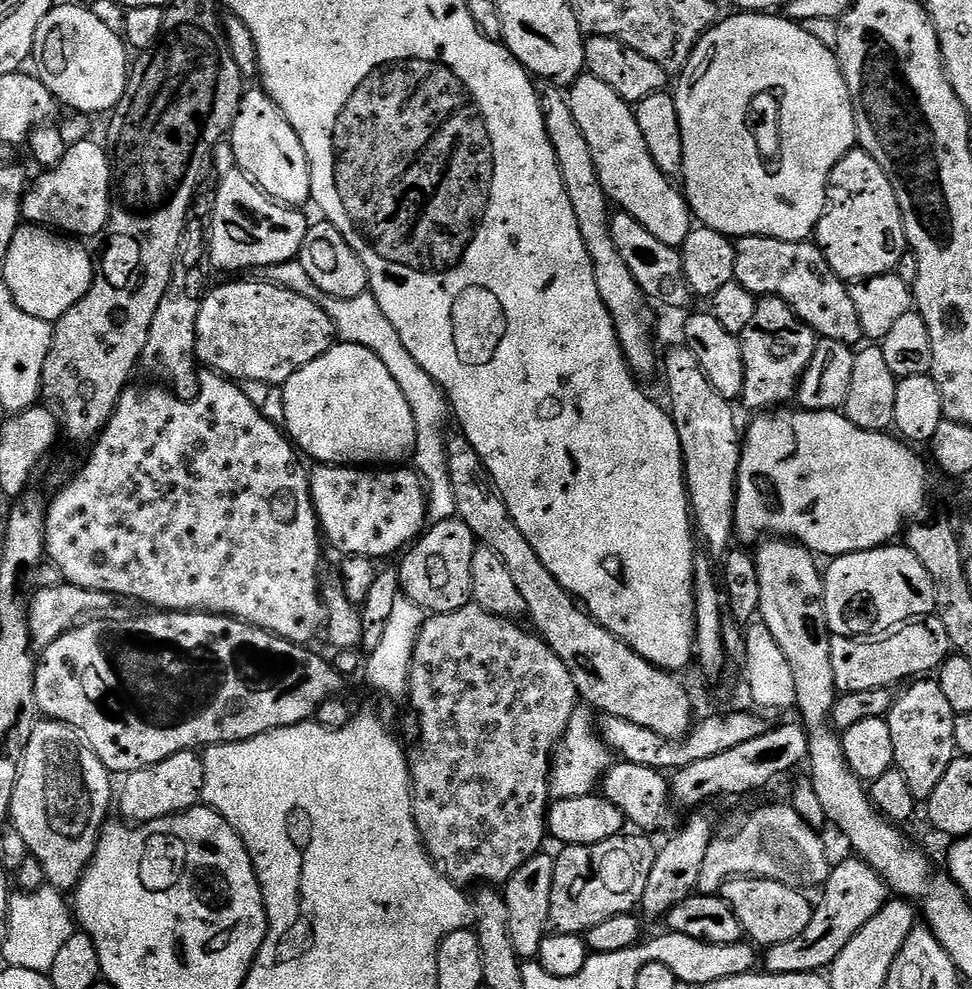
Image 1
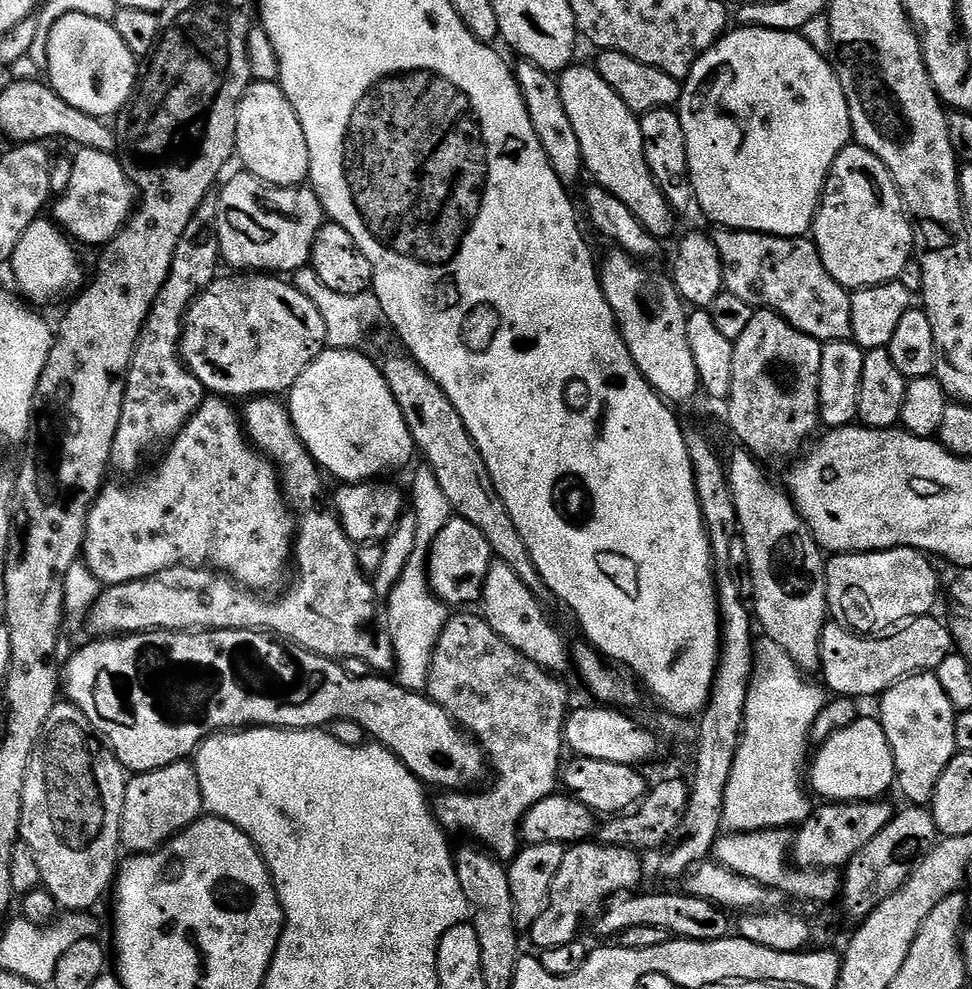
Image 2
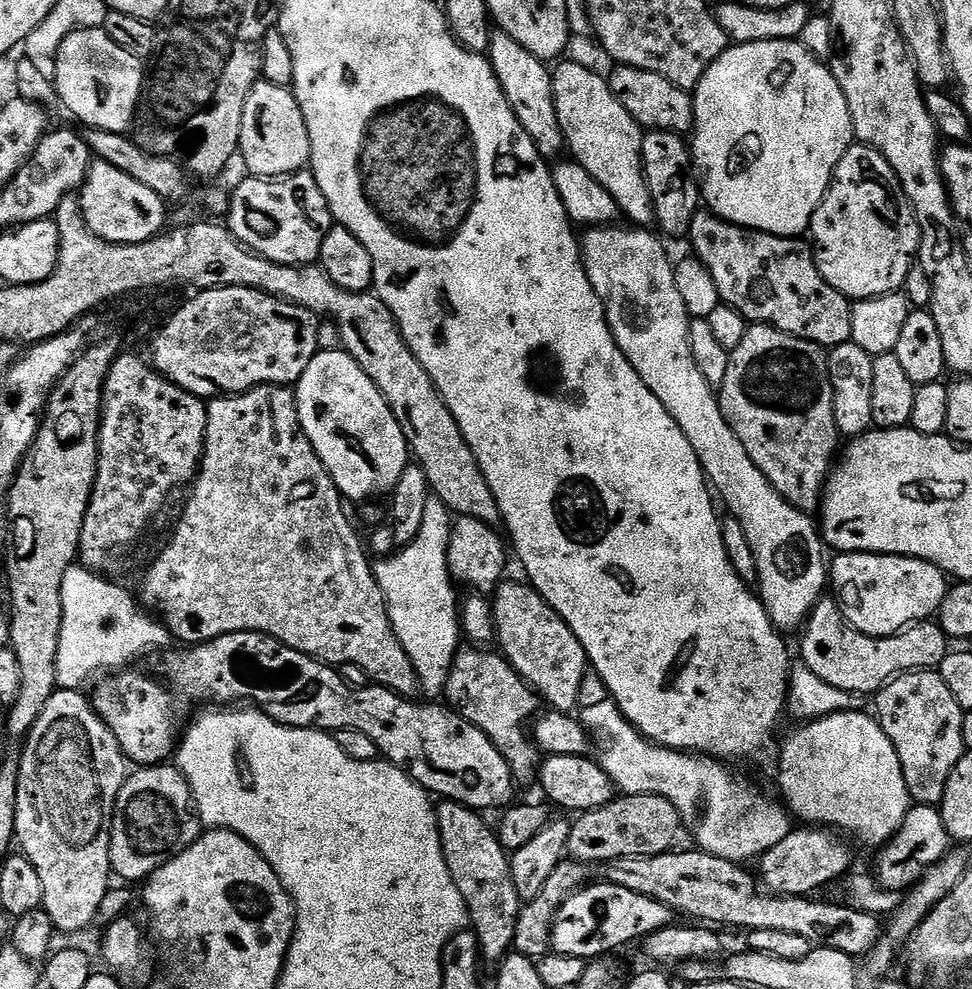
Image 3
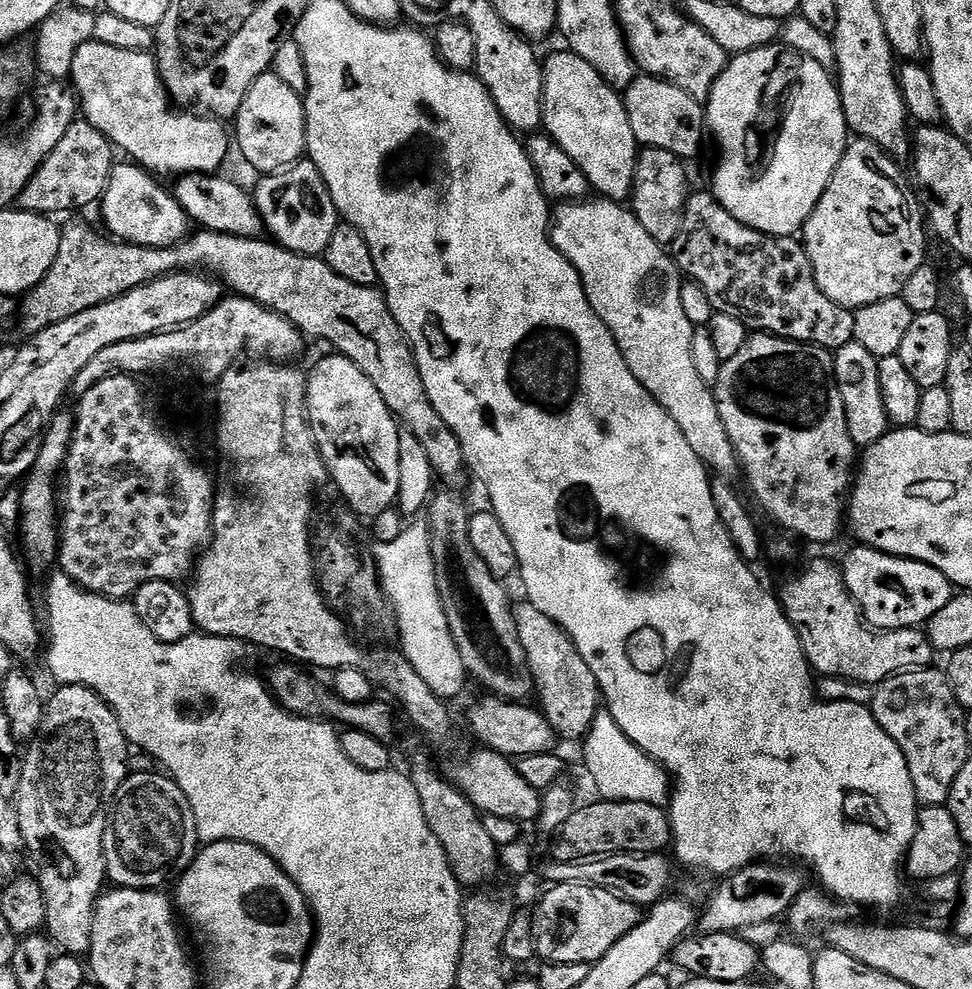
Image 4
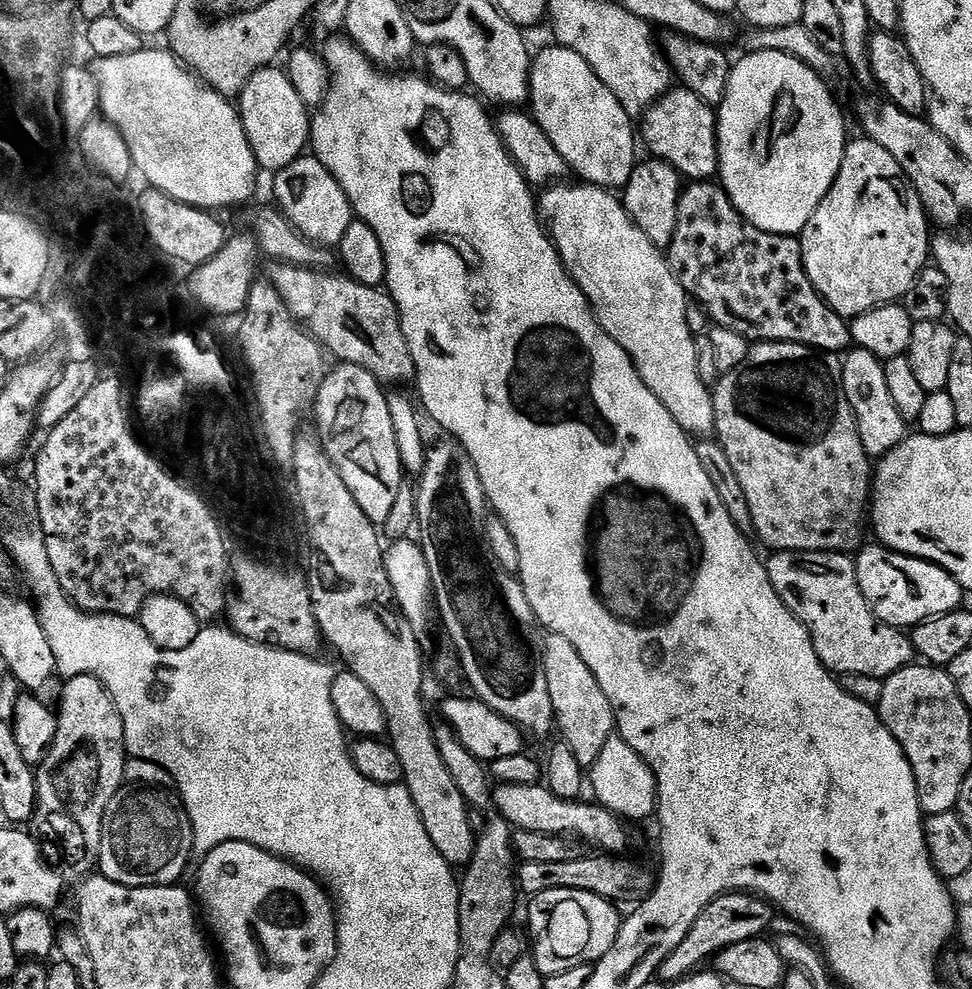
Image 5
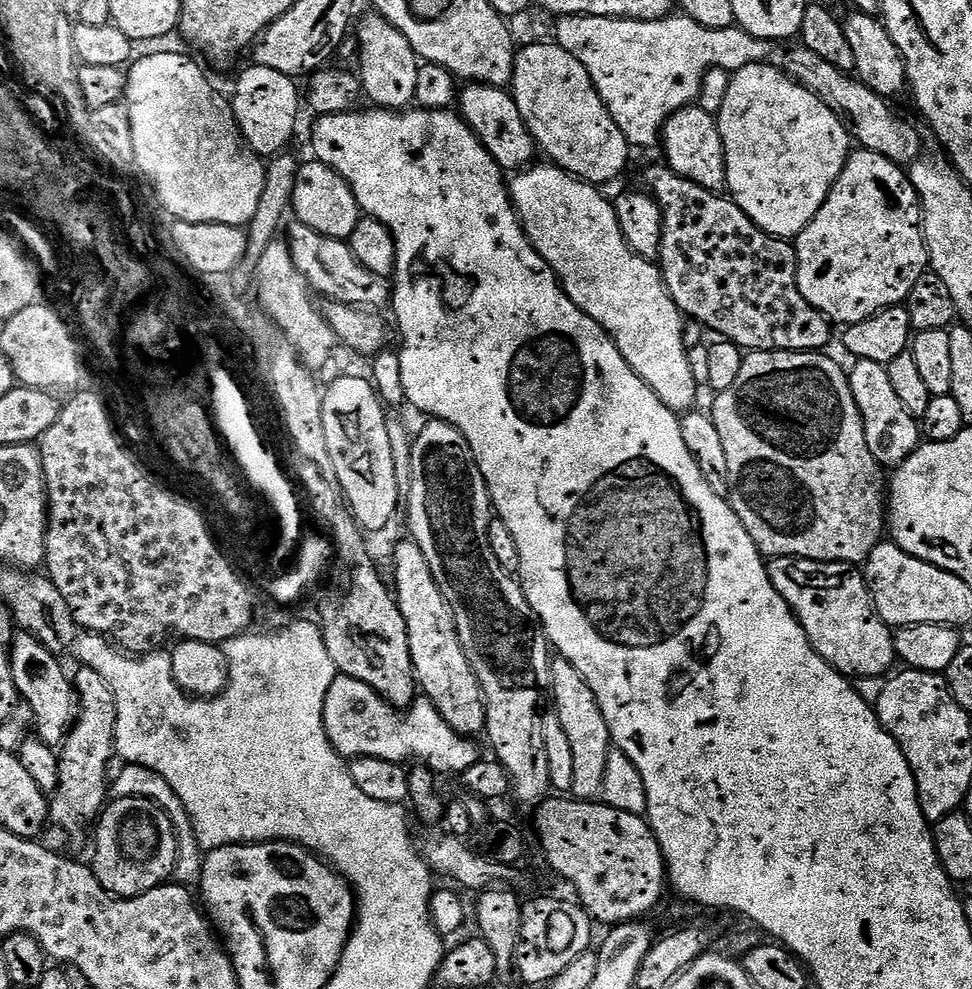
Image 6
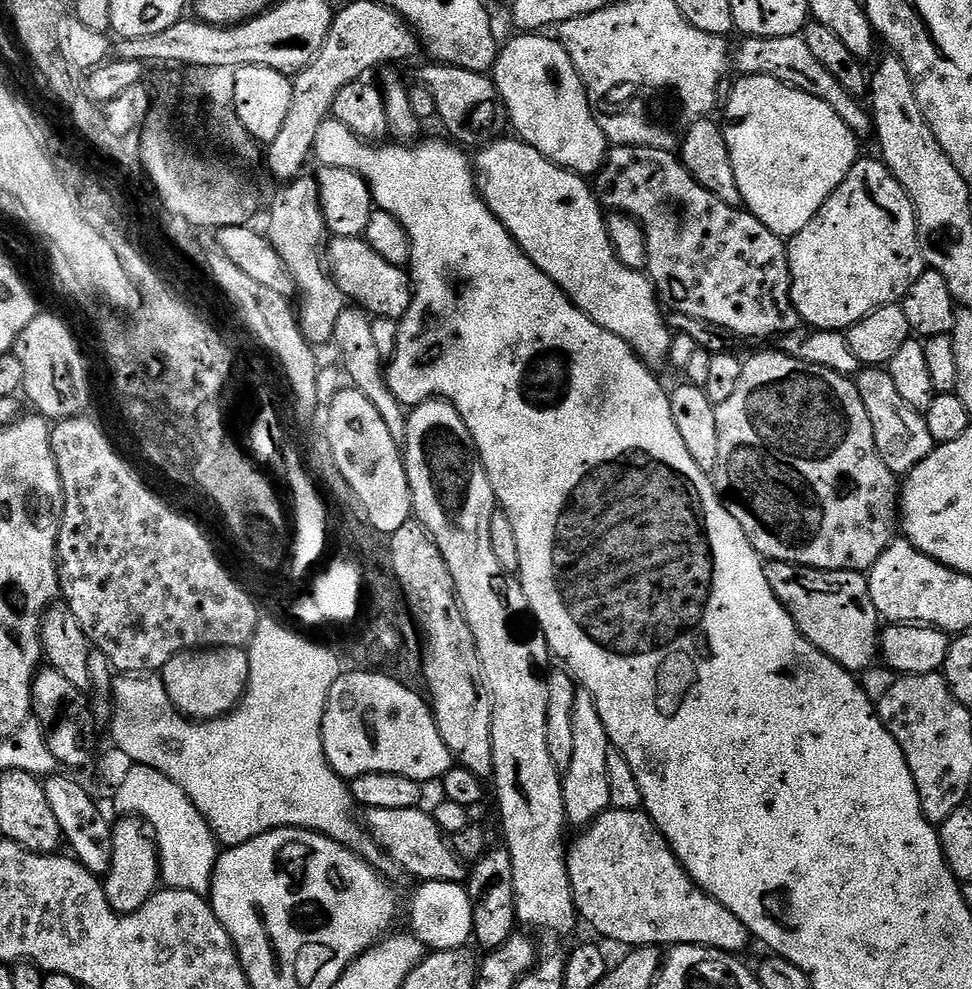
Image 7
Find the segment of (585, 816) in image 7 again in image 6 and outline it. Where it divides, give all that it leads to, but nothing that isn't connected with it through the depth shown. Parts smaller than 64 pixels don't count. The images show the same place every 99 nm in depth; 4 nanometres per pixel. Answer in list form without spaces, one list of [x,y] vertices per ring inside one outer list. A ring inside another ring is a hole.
[[[563,658],[551,661],[550,696],[556,699],[554,711],[562,722],[562,730],[566,730],[566,739],[570,742],[574,758],[574,786],[571,795],[577,800],[595,801],[604,791],[606,762],[614,751],[612,735],[606,726],[606,718],[602,718],[598,698],[594,698],[594,690],[590,690],[586,678],[582,678],[576,667]]]

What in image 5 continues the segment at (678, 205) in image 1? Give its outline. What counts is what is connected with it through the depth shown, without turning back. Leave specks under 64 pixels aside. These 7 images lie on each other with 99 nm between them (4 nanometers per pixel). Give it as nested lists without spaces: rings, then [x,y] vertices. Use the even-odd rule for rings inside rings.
[[[551,46],[535,53],[532,61],[532,73],[528,79],[528,98],[530,101],[530,115],[550,142],[554,142],[554,150],[566,158],[569,169],[577,172],[579,179],[585,184],[594,184],[598,188],[609,190],[623,190],[628,185],[630,174],[638,163],[636,144],[638,148],[638,132],[634,127],[633,117],[627,110],[606,90],[602,78],[590,70],[588,63],[574,50]]]

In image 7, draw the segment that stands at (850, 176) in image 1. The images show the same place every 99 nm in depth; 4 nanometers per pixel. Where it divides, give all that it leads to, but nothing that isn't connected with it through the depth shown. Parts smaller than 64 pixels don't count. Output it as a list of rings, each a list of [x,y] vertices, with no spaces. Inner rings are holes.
[[[857,159],[856,165],[846,174],[846,178],[840,183],[838,190],[834,190],[834,194],[830,194],[830,198],[826,198],[826,202],[820,207],[818,214],[814,214],[814,218],[810,218],[807,226],[787,241],[788,275],[790,277],[792,304],[796,307],[796,313],[800,315],[801,321],[805,325],[809,324],[809,329],[826,332],[847,330],[862,318],[866,318],[876,308],[881,308],[887,304],[900,304],[905,294],[910,290],[912,283],[926,270],[924,255],[920,252],[920,240],[916,237],[916,208],[910,202],[904,187],[892,177],[892,172],[886,167],[883,159],[875,159]]]

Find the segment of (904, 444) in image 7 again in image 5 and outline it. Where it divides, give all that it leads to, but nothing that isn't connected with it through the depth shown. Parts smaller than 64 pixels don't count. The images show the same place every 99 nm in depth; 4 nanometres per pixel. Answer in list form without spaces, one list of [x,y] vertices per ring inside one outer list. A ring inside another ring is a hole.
[[[853,347],[843,357],[840,373],[846,402],[850,402],[850,410],[858,426],[858,438],[862,438],[866,454],[870,458],[885,456],[905,440],[906,425],[902,414],[898,414],[898,406],[894,406],[894,401],[890,398],[890,390],[886,386],[884,361],[870,354],[870,350]]]

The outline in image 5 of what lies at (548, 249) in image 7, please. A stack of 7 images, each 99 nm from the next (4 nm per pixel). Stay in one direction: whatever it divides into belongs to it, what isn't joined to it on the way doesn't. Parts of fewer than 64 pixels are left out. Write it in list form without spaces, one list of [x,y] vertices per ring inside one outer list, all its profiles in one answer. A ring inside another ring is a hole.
[[[560,182],[539,193],[538,215],[546,229],[546,235],[556,247],[564,268],[572,275],[572,280],[582,290],[588,300],[596,320],[622,350],[632,359],[642,382],[670,410],[674,422],[685,432],[696,438],[708,438],[715,433],[716,415],[709,385],[702,382],[696,361],[696,337],[686,322],[690,297],[674,278],[667,255],[638,230],[638,226],[628,216],[621,197],[609,189],[598,188],[594,184]]]

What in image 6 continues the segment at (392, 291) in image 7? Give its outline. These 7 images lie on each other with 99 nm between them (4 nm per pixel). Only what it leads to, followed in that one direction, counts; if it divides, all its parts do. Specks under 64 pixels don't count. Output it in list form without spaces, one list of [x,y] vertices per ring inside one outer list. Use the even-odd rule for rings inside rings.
[[[293,219],[288,228],[286,239],[288,249],[294,258],[294,266],[306,278],[309,288],[313,293],[320,292],[325,301],[335,304],[349,304],[355,308],[369,310],[384,310],[389,307],[392,298],[393,285],[385,277],[371,272],[350,250],[347,240],[330,238],[326,234],[318,234],[301,220]]]

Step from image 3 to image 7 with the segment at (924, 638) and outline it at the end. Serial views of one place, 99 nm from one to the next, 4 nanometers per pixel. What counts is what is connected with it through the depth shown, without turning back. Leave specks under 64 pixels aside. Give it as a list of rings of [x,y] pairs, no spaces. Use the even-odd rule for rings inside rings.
[[[786,562],[765,563],[764,573],[770,590],[788,610],[798,630],[819,652],[853,674],[863,674],[877,663],[882,617],[870,598],[865,573],[827,572]]]

